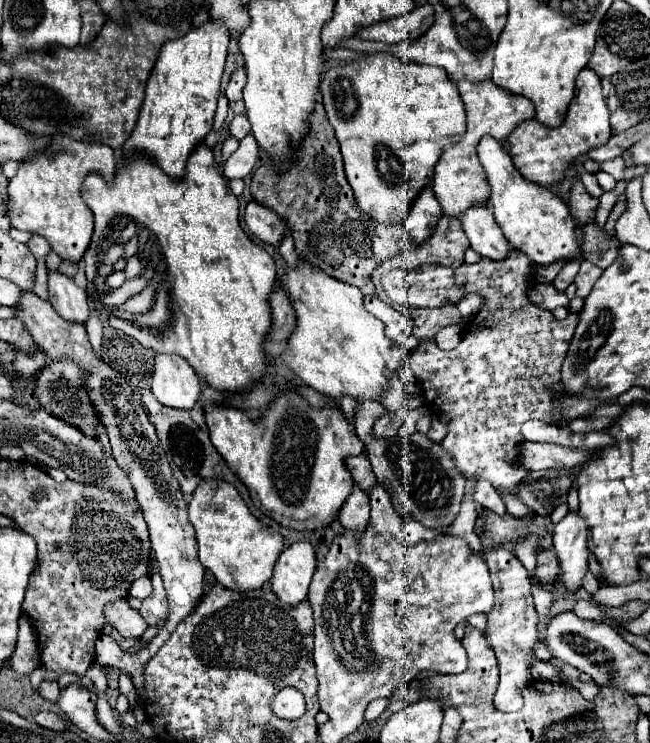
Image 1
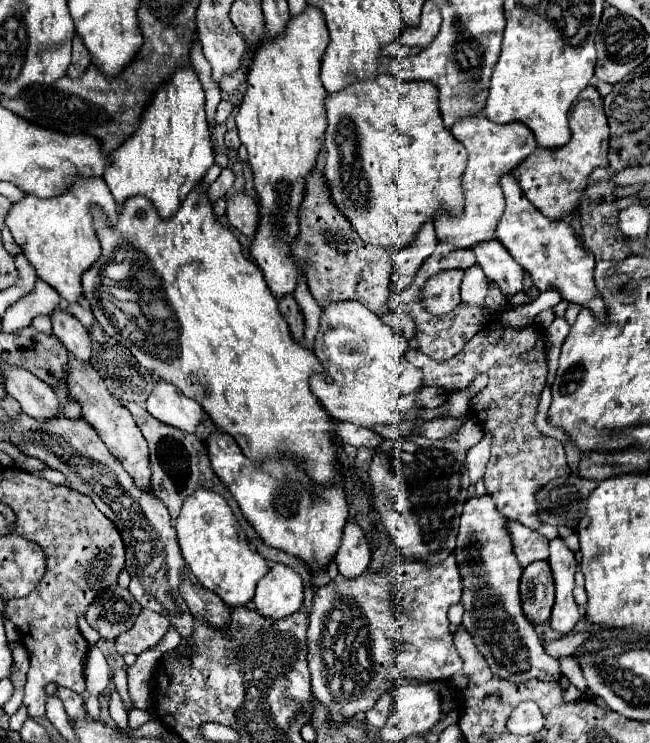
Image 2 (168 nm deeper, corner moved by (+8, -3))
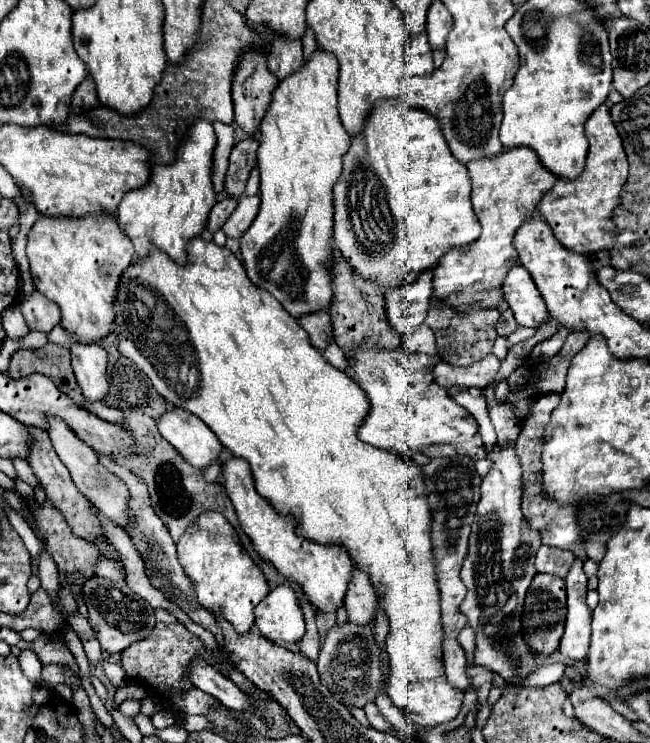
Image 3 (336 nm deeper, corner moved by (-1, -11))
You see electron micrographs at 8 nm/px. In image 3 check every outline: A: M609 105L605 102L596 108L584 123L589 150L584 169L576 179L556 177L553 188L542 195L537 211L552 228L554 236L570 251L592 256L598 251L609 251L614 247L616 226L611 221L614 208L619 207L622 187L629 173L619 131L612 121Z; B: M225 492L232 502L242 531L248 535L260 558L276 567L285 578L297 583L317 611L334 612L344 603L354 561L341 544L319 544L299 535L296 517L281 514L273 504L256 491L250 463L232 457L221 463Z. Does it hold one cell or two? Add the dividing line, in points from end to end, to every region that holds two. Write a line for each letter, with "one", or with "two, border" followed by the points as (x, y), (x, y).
A: one
B: one

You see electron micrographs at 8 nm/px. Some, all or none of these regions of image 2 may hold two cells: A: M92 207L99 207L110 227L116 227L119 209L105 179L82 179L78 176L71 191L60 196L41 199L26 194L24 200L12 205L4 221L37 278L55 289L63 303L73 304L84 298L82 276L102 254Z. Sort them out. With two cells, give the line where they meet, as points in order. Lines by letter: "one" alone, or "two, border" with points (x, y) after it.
A: one

